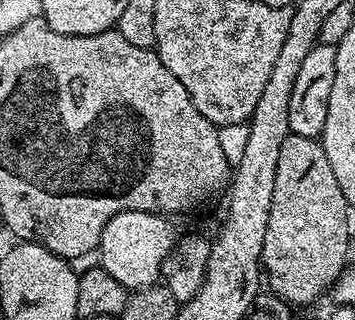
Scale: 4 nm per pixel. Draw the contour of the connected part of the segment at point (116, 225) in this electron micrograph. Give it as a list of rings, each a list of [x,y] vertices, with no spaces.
[[[121,212],[112,217],[100,245],[100,266],[127,290],[151,287],[163,275],[162,264],[174,249],[176,235],[171,221],[151,212]]]

